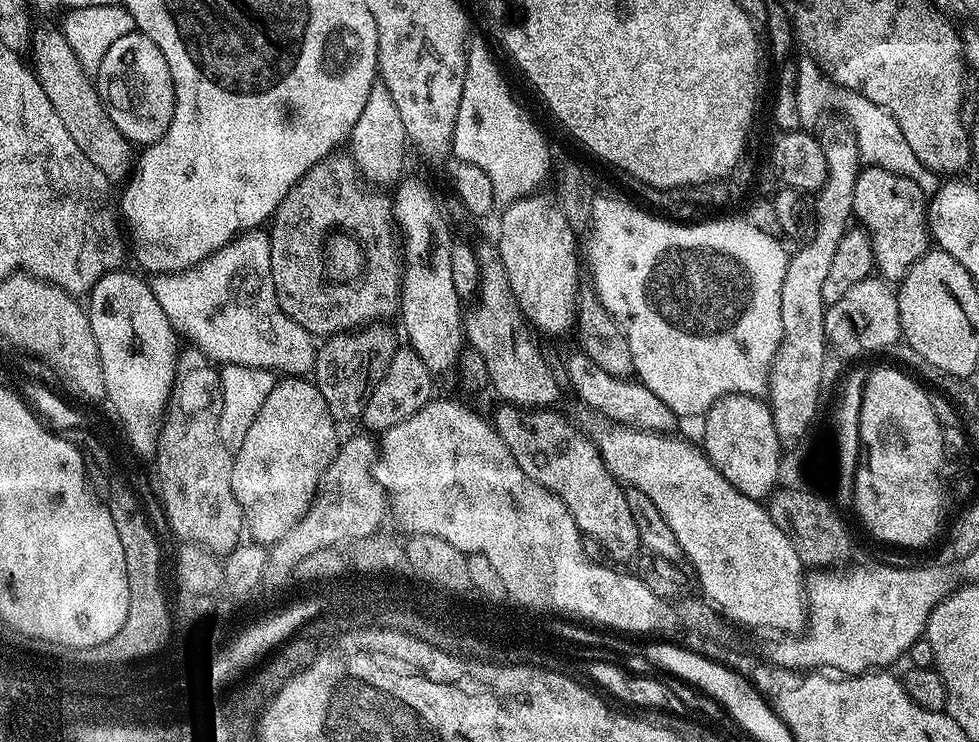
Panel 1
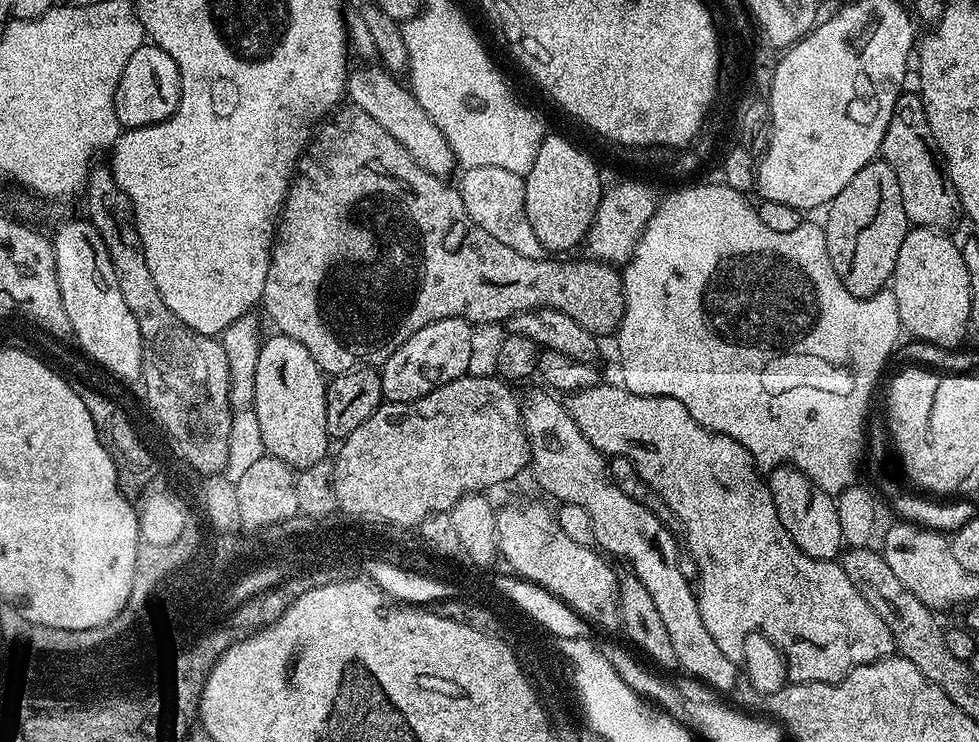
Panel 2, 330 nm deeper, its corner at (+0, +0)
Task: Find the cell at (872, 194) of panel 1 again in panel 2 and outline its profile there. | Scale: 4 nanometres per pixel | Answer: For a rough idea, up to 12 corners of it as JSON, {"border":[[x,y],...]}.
{"border":[[901,91],[879,155],[909,225],[948,230],[960,199],[924,103]]}

